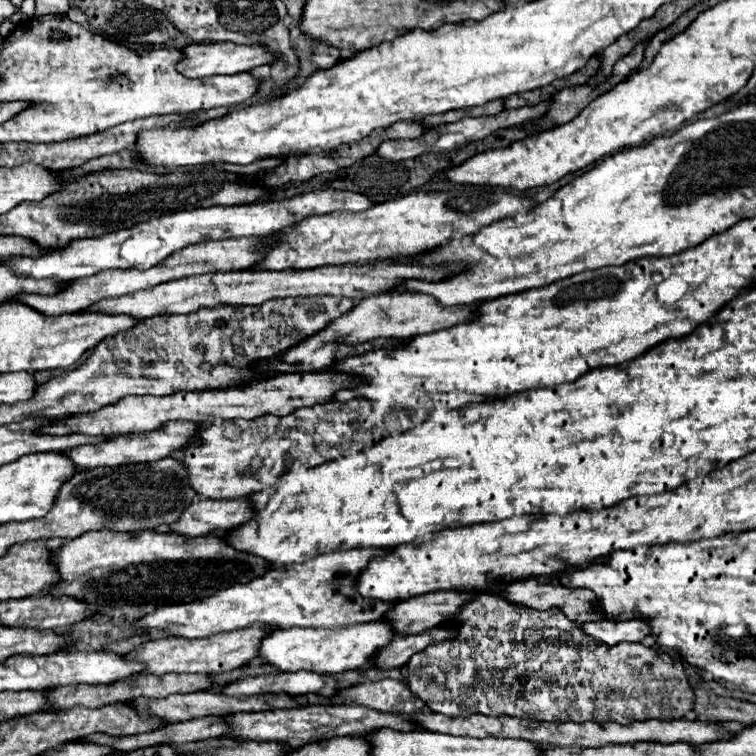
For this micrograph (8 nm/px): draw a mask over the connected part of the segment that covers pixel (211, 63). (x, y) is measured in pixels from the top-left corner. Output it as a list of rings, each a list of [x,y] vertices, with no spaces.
[[[188,44],[182,48],[182,60],[176,68],[186,78],[206,78],[214,74],[240,74],[250,68],[268,64],[272,54],[262,46],[222,44]]]

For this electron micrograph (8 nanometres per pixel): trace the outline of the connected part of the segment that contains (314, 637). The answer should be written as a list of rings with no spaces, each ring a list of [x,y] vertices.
[[[384,622],[358,624],[354,628],[288,628],[272,630],[262,638],[258,656],[274,666],[278,672],[298,672],[310,670],[318,674],[336,674],[346,670],[362,668],[380,648],[384,648],[394,634]]]

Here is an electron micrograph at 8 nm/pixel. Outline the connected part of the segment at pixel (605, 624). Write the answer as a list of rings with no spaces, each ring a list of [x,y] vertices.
[[[600,620],[600,622],[588,622],[582,624],[582,630],[588,636],[594,636],[596,640],[602,640],[604,644],[620,644],[620,642],[640,642],[644,636],[650,634],[646,622],[642,620]]]

